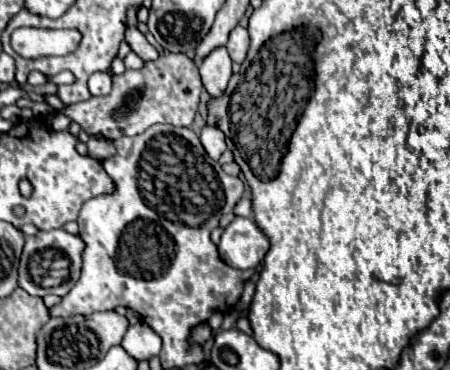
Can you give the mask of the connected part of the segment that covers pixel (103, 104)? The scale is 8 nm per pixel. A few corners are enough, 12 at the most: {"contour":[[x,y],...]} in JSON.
{"contour":[[183,53],[113,75],[63,113],[109,141],[189,127],[203,83]]}

